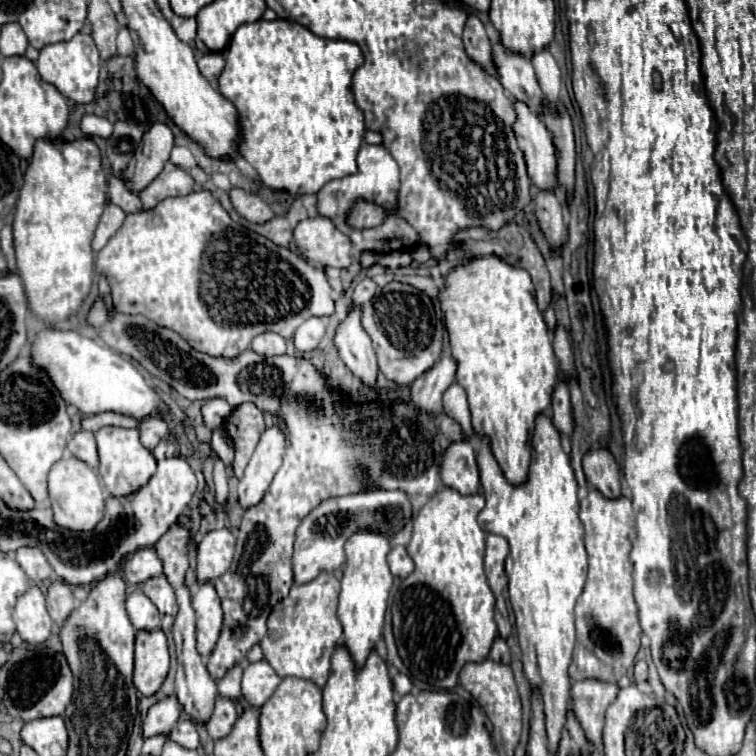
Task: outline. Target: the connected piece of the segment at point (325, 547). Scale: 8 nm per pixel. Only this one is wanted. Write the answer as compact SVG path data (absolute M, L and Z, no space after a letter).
M376 490L356 496L342 496L322 502L306 520L302 520L294 544L294 582L306 584L322 572L336 572L346 564L344 544L356 532L376 532L394 538L406 524L412 522L412 502L402 490Z

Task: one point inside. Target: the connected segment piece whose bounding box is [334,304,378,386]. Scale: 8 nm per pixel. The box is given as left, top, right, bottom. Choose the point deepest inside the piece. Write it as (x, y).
(353, 344)

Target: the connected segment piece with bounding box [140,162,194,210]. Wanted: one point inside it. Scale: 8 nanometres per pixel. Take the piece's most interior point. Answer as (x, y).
(172, 181)

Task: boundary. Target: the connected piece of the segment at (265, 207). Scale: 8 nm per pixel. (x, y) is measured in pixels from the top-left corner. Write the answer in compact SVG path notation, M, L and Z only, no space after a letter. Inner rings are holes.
M234 188L230 192L230 200L232 200L234 208L238 210L238 214L252 224L266 224L276 216L268 202L264 202L256 194L248 194L246 190Z

